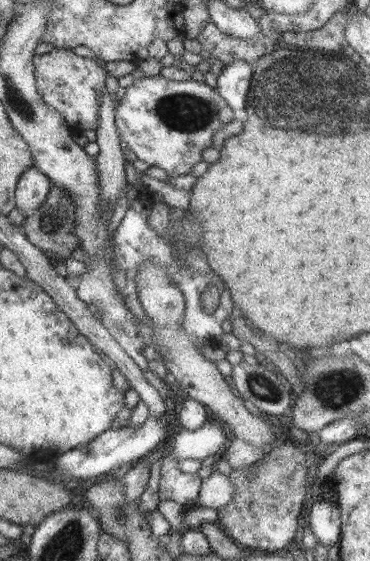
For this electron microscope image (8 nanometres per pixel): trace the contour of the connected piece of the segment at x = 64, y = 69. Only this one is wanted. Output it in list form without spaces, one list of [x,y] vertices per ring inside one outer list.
[[[55,47],[46,54],[36,54],[33,64],[36,87],[43,100],[60,112],[69,127],[82,127],[85,130],[95,131],[99,114],[99,97],[106,91],[104,81],[107,76],[107,71],[96,63],[96,58],[82,57],[72,50]]]

